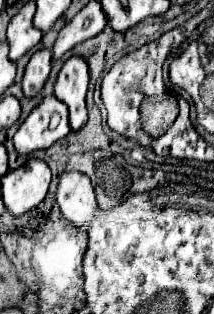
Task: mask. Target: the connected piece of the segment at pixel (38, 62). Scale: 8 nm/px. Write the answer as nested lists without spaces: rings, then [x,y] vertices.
[[[43,48],[35,52],[25,68],[23,76],[23,94],[25,98],[33,98],[39,94],[39,90],[45,86],[47,76],[51,72],[51,50]]]

